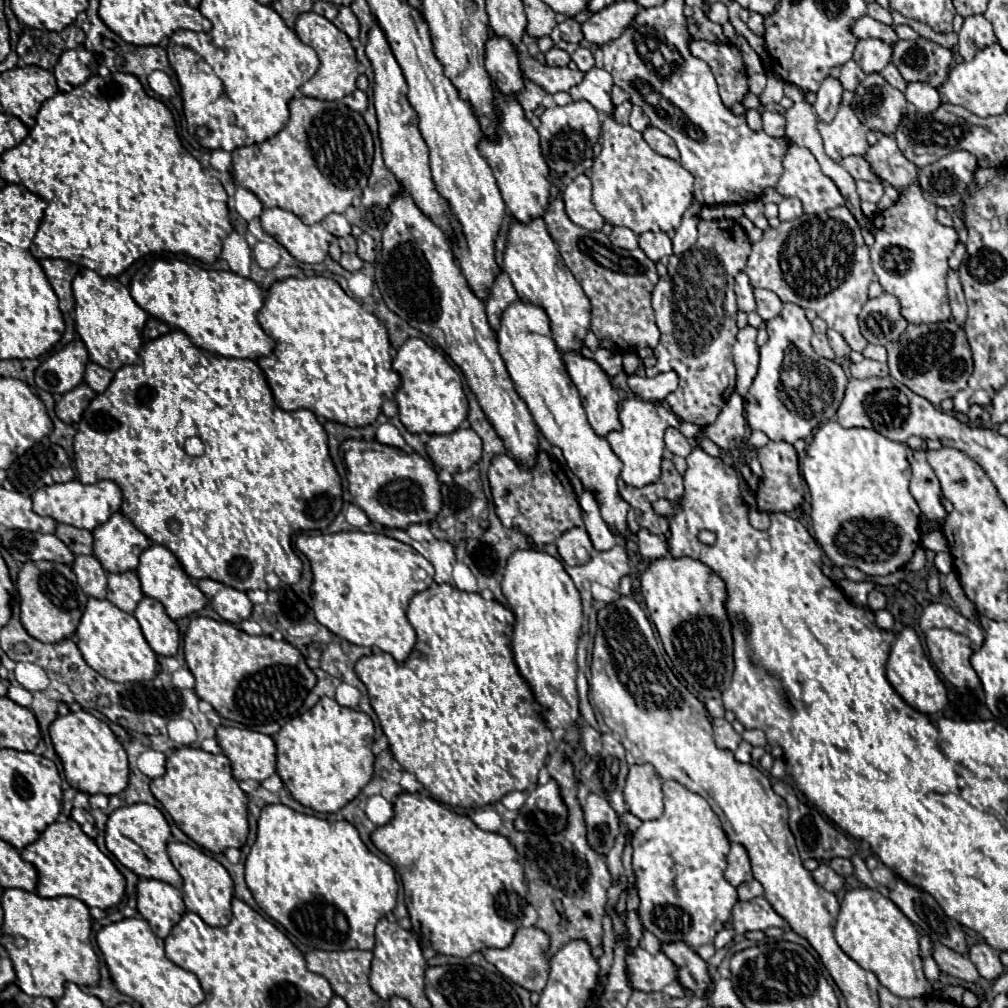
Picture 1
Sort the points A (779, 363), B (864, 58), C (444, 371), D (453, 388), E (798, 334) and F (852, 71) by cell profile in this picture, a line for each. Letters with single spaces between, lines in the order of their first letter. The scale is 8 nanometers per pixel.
A E
B
C D
F

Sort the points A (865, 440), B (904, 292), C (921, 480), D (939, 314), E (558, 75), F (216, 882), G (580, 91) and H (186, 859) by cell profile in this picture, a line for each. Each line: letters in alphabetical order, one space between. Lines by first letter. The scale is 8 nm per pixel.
A
B D
C
E
F H
G

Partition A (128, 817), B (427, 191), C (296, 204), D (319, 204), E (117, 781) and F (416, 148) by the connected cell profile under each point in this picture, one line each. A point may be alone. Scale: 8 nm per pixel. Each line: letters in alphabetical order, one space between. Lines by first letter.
A
B F
C D
E

